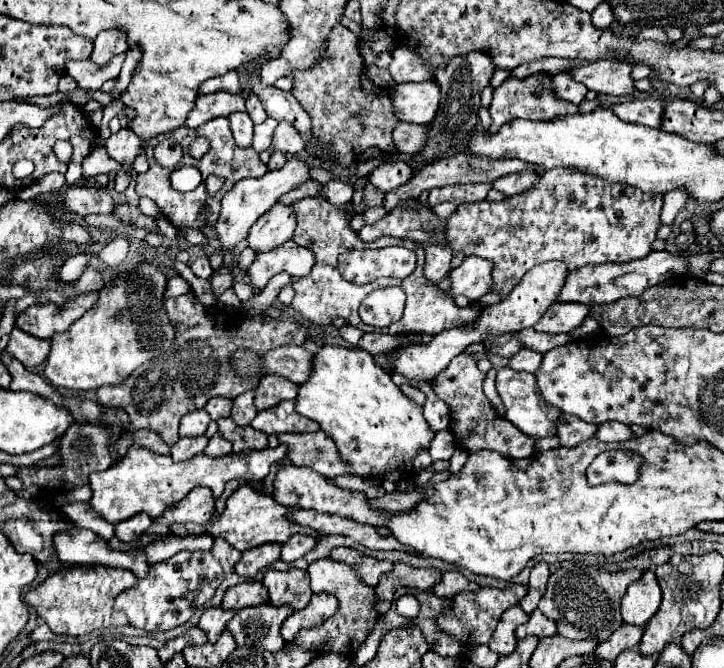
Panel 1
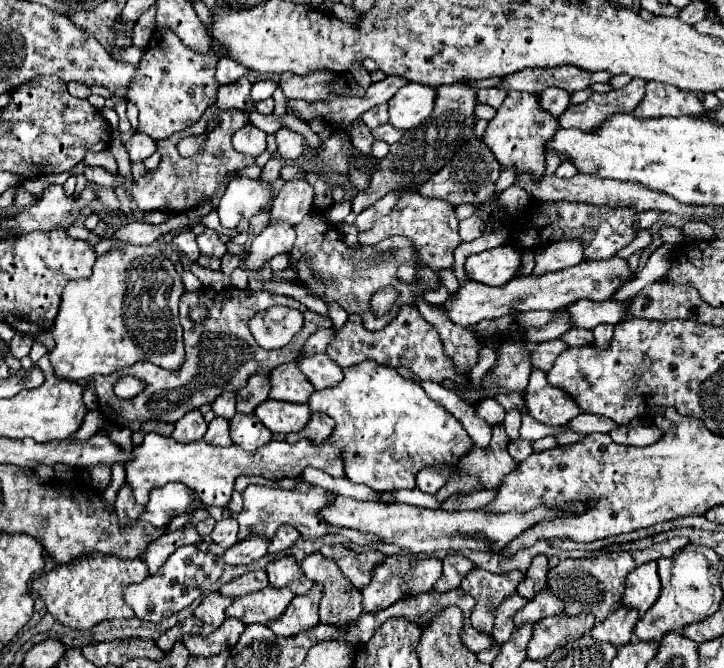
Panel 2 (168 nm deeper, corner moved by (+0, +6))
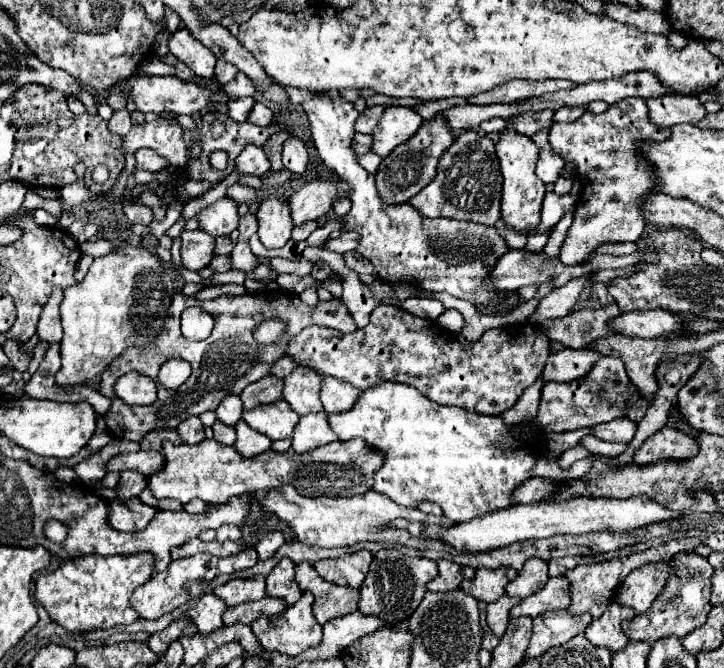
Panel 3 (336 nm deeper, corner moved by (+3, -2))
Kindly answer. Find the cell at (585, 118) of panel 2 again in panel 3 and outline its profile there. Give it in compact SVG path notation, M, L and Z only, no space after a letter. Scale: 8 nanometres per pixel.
M620 100L620 104L612 104L606 112L594 114L594 112L584 112L578 120L574 122L554 122L550 132L548 132L548 142L552 150L556 150L558 156L562 156L564 162L570 162L576 166L578 176L582 180L582 194L574 210L574 222L568 230L568 236L560 248L560 262L566 266L576 266L582 264L586 258L596 254L596 250L602 244L620 244L620 242L636 242L646 226L644 216L638 210L638 202L652 190L654 174L652 168L640 160L634 142L636 140L666 140L668 130L654 126L648 120L648 108L646 100Z

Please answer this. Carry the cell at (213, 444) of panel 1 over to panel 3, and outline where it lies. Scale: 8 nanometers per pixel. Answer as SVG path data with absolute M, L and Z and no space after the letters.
M214 422L212 424L212 430L214 430L214 440L224 444L224 446L232 446L234 440L236 440L236 432L232 426L226 426L222 422Z

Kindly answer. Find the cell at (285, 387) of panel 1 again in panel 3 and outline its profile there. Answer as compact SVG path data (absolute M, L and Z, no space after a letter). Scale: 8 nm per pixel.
M302 366L284 378L282 400L286 400L294 412L304 416L322 410L318 392L320 392L320 378L316 370Z

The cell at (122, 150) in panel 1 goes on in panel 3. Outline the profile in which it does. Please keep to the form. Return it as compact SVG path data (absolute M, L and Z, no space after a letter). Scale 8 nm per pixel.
M140 148L140 150L136 150L136 152L134 152L134 158L136 158L136 168L138 168L138 170L158 172L158 170L162 170L162 168L168 166L168 162L166 162L160 154L156 154L154 150L150 150L150 148Z

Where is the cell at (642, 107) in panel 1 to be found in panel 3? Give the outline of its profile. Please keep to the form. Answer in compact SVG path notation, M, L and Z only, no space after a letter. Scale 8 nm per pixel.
M664 94L658 98L648 98L646 104L648 104L650 122L664 128L674 124L684 124L684 122L698 124L706 116L706 110L696 96Z

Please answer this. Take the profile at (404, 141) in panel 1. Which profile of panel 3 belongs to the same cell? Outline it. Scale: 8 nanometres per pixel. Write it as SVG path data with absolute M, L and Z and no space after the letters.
M354 134L354 142L352 142L352 148L358 156L366 154L372 150L372 136L370 134Z

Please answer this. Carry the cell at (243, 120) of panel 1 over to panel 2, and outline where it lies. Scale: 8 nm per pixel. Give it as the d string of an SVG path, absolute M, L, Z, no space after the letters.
M247 124L243 126L241 130L235 132L233 136L233 148L237 152L243 152L243 154L249 154L249 156L259 156L267 150L267 144L265 144L265 136L263 132L259 132L259 128L255 128L253 124Z

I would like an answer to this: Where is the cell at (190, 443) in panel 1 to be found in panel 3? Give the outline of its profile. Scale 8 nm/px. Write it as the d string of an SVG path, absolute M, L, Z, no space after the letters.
M188 418L188 420L184 420L176 428L176 432L180 434L180 438L182 438L184 444L198 444L198 442L204 440L204 426L202 426L200 418Z

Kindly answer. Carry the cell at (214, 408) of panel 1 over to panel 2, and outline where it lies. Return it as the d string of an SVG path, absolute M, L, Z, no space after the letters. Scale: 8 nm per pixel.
M223 392L223 396L219 396L219 400L215 400L213 404L213 412L215 416L223 416L227 420L231 420L235 416L235 392Z

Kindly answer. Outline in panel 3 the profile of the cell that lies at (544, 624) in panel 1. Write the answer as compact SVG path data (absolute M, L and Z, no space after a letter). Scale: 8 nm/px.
M558 576L558 578L550 578L540 592L524 598L518 606L514 606L510 616L512 618L520 618L520 616L536 618L548 610L564 610L568 608L568 604L570 604L568 580L564 576Z

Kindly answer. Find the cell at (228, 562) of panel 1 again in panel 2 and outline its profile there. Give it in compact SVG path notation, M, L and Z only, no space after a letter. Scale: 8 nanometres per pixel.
M235 518L219 520L215 530L211 532L211 540L223 548L231 548L237 542L237 520Z

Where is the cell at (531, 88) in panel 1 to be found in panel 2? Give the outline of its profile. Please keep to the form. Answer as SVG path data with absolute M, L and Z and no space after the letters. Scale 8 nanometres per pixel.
M509 92L495 118L489 122L483 140L503 168L513 168L517 174L545 174L545 144L557 132L557 118L547 116L539 108L539 96L529 92Z

